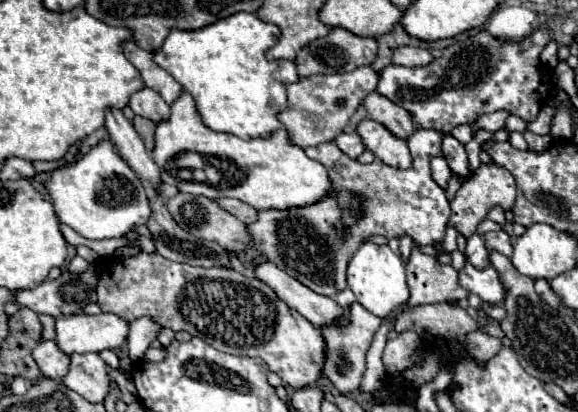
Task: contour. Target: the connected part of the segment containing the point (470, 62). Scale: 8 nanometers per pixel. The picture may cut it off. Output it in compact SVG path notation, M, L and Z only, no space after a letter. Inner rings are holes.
M547 25L537 28L533 34L537 36L528 36L520 42L505 42L491 36L487 30L481 30L475 36L445 48L443 54L427 66L405 68L391 64L383 68L377 92L405 108L411 114L415 128L435 128L445 134L459 124L475 124L481 114L495 110L507 110L525 122L533 122L551 92L545 82L547 70L539 60L539 54L551 40ZM509 82L521 98L509 94Z

